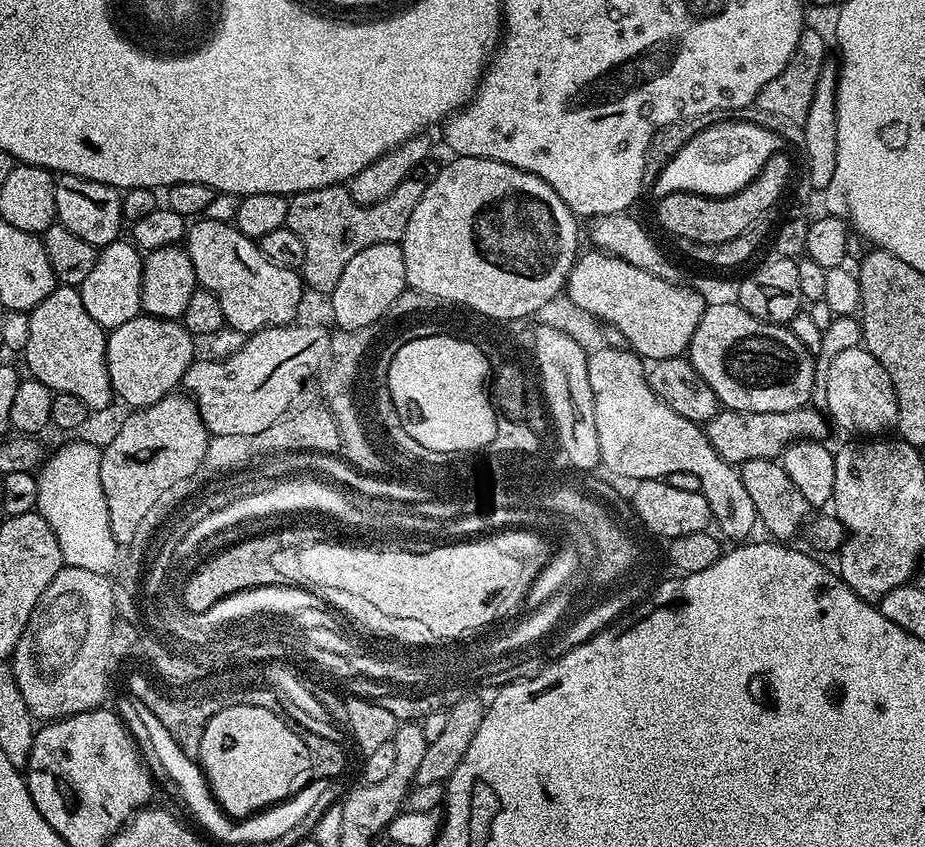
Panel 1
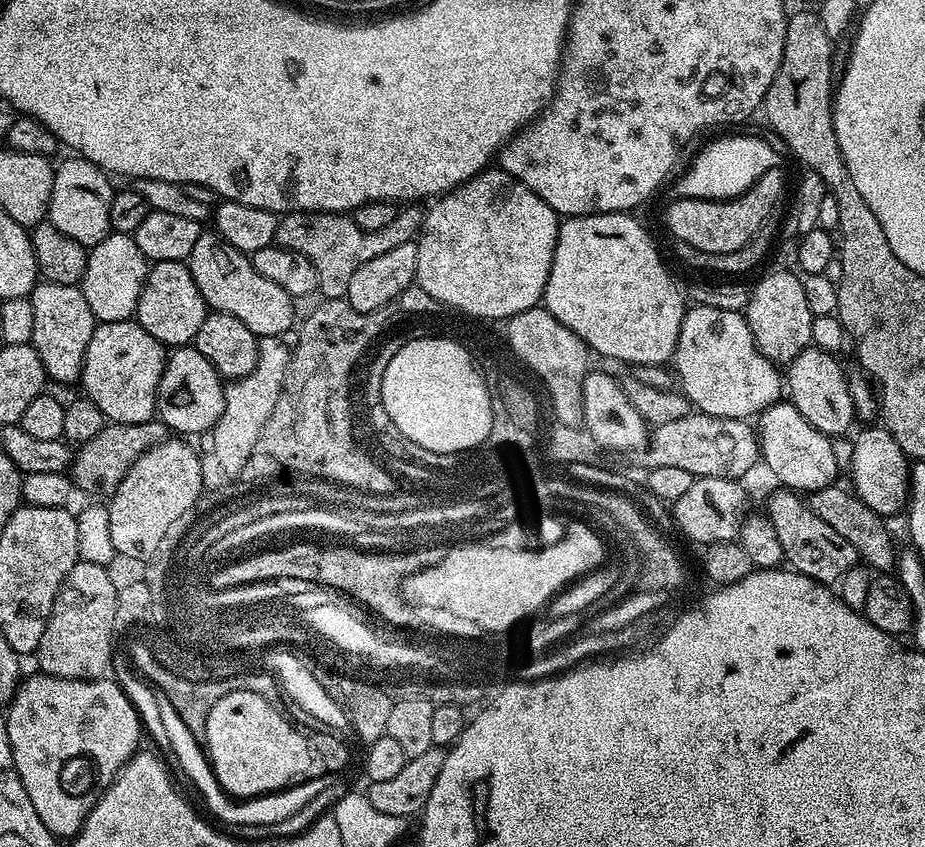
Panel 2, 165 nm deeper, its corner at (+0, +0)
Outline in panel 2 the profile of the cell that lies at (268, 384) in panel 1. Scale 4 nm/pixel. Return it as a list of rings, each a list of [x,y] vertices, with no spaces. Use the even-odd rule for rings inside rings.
[[[173,347],[167,353],[162,378],[158,382],[156,416],[173,433],[188,438],[192,438],[195,432],[211,433],[222,416],[225,385],[216,367],[196,347]]]

